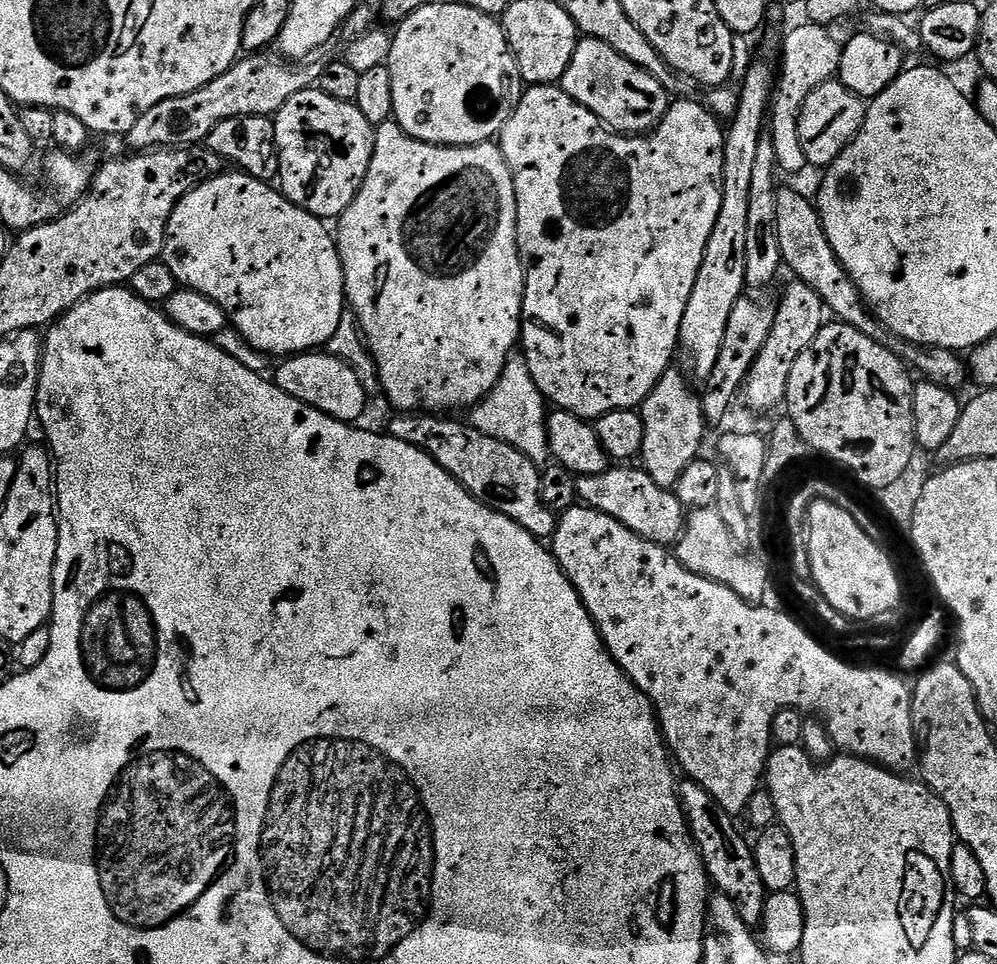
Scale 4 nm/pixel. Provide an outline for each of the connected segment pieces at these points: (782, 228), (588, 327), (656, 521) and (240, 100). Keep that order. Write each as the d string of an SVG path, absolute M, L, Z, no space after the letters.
M784 187L777 191L776 201L778 202L778 246L783 267L789 268L796 275L793 277L799 283L813 288L822 298L825 309L831 315L833 312L836 315L833 317L839 323L849 324L862 330L862 334L866 334L866 338L874 338L874 342L878 342L899 356L909 369L917 368L923 379L934 382L943 388L960 390L964 379L966 381L969 379L970 373L965 361L957 353L934 346L907 344L904 340L898 339L889 328L884 327L872 315L863 294L860 293L858 286L842 266L838 254L834 254L834 250L830 246L830 238L826 238L826 230L822 226L820 213L815 203L809 197L807 200L802 193Z
M534 84L525 87L514 114L498 137L500 149L512 172L516 195L516 245L524 264L524 314L520 322L522 355L545 401L556 403L557 409L573 412L582 420L595 422L614 410L639 409L662 374L673 367L672 359L676 352L678 356L682 314L686 314L686 302L690 302L690 290L694 290L706 254L706 242L710 242L710 230L714 230L718 210L722 210L725 129L721 121L703 103L700 104L694 100L669 103L667 114L653 131L621 134L601 124L593 112L574 102L563 88L554 84Z
M610 466L602 474L579 477L576 494L581 505L614 518L614 522L622 522L626 530L646 538L646 542L672 546L684 532L686 509L682 502L678 502L673 489L658 486L643 467Z
M268 54L249 55L237 60L230 70L226 70L226 74L214 78L214 82L202 86L202 90L158 102L158 106L146 110L146 114L142 114L142 118L130 126L126 137L126 143L132 147L129 149L139 154L157 148L203 145L218 122L239 116L272 116L286 101L294 98L294 94L303 88L313 87L320 79L320 68L311 68L308 65L311 63L275 59L271 60Z

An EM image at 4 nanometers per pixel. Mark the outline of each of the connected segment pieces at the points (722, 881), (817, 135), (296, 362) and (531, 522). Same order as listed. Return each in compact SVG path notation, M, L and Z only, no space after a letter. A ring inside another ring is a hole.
M687 778L681 779L678 791L692 841L700 851L709 881L719 895L734 902L734 910L738 910L742 922L746 922L748 928L759 929L770 893L766 886L762 886L762 878L758 875L758 866L752 853L753 845L749 841L748 844L744 841L743 834L736 829L737 821L734 817L726 810L722 810L718 802L714 802L714 798L710 798L710 794L706 794L706 790L698 786L698 782Z
M836 78L827 80L810 94L810 98L806 98L798 118L798 138L802 142L802 154L806 154L813 169L828 168L834 162L834 158L838 158L838 154L846 150L846 146L860 132L865 111L864 99L846 90L846 86Z
M324 350L306 352L299 356L281 359L276 368L274 382L286 394L306 402L311 408L325 412L336 420L356 422L368 404L368 392L360 381L361 373L347 360L333 356Z
M396 414L393 417L386 428L387 435L402 442L410 442L410 446L418 446L423 452L428 452L430 458L434 458L434 462L438 462L438 466L442 466L442 470L451 474L471 496L478 498L483 504L489 504L494 511L506 514L506 518L518 522L518 526L522 526L537 540L551 541L556 532L558 516L542 502L541 469L530 458L526 458L526 454L514 450L514 446L506 442L498 442L498 438L490 438L482 434L477 428L472 427L471 423L459 424L456 418L445 418L440 414Z

